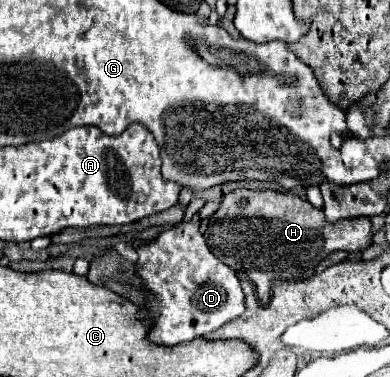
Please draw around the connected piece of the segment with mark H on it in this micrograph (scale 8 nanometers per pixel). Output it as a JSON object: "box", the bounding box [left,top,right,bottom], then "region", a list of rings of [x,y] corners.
{"box":[206,189,374,281],"region":[[[234,189],[222,199],[220,209],[208,219],[206,243],[216,257],[238,271],[238,277],[254,279],[258,271],[254,267],[272,265],[266,273],[274,273],[288,281],[298,281],[316,273],[320,261],[332,253],[332,245],[340,245],[338,251],[364,251],[374,241],[372,223],[368,217],[330,223],[322,215],[322,209],[312,207],[308,201],[290,191],[278,193],[270,189]]]}

